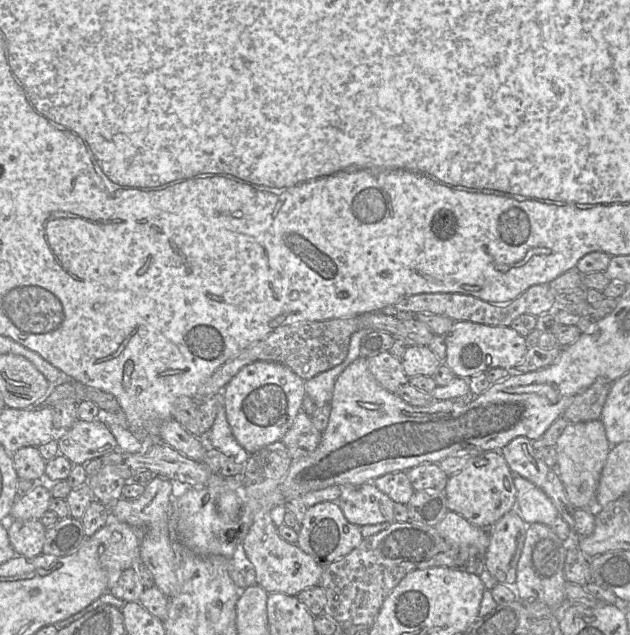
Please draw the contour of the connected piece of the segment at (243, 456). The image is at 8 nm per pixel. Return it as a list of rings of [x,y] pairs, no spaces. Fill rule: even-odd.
[[[224,406],[218,409],[216,419],[205,441],[211,448],[221,451],[235,462],[244,464],[250,454],[237,442],[227,421]]]

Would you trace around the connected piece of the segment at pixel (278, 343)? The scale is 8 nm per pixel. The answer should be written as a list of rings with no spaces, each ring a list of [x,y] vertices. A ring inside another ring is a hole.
[[[375,311],[348,318],[302,321],[279,327],[263,340],[256,342],[219,367],[200,387],[195,399],[200,402],[222,392],[240,369],[255,361],[281,363],[306,381],[343,362],[348,353],[351,335],[354,332],[361,329],[377,329],[386,331],[392,336],[398,336],[400,323],[401,320],[394,315]]]

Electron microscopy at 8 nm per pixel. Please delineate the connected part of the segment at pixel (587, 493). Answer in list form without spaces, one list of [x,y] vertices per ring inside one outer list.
[[[600,419],[569,423],[559,436],[555,444],[557,452],[556,470],[568,500],[576,509],[596,510],[595,495],[611,447],[605,427]]]

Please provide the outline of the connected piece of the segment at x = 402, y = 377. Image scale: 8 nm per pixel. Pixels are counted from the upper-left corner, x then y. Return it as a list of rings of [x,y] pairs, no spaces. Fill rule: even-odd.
[[[388,351],[367,358],[369,371],[376,381],[386,390],[397,393],[398,390],[409,383],[401,359],[391,355]]]

